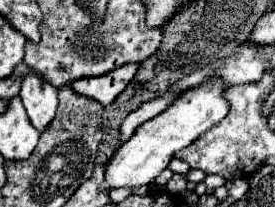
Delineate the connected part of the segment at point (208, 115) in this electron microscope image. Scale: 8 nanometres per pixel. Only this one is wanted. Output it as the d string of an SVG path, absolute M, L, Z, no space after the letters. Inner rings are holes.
M216 79L210 83L202 83L198 89L182 93L174 101L174 105L170 105L164 113L140 125L140 129L126 143L122 143L106 163L102 189L112 191L120 187L136 189L140 185L150 185L152 179L158 177L168 167L172 155L176 155L180 149L190 145L194 139L198 139L212 125L226 117L228 101L224 99L224 93L226 93L224 85Z

